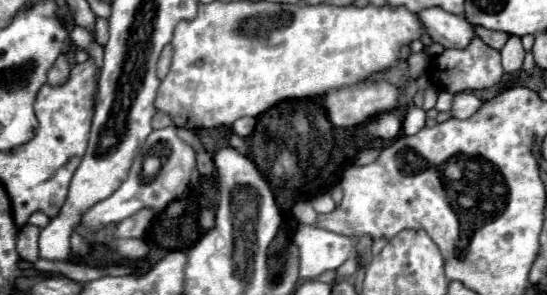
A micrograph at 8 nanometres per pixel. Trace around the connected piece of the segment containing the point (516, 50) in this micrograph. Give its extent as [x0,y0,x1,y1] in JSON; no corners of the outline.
[502,37,524,73]

